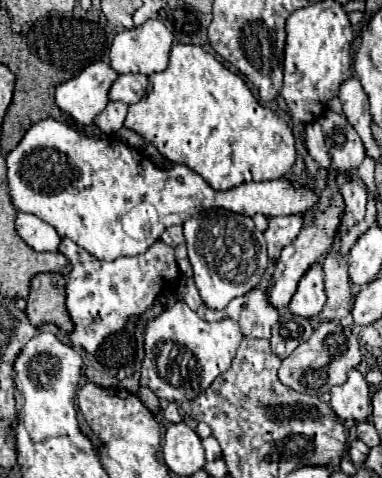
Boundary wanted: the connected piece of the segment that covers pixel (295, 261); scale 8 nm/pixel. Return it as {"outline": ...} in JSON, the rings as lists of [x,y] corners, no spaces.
{"outline":[[[328,206],[324,212],[316,214],[314,220],[302,228],[300,236],[282,250],[278,262],[276,262],[276,270],[272,274],[272,282],[268,286],[268,296],[270,296],[270,302],[276,306],[276,308],[286,308],[290,304],[290,298],[294,296],[296,292],[296,284],[300,282],[300,278],[306,274],[306,270],[310,270],[316,262],[324,262],[324,258],[330,254],[334,242],[336,242],[336,236],[340,234],[340,226],[342,226],[342,218],[344,218],[344,208],[338,208],[338,206]]]}

